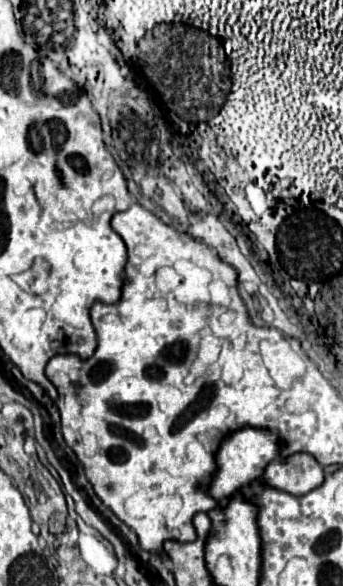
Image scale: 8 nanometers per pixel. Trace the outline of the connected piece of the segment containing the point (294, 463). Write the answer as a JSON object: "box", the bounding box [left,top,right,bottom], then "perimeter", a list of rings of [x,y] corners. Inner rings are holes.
{"box":[262,454,324,496],"perimeter":[[[294,454],[286,460],[276,458],[270,462],[262,478],[278,490],[302,496],[324,482],[324,470],[310,454]]]}

